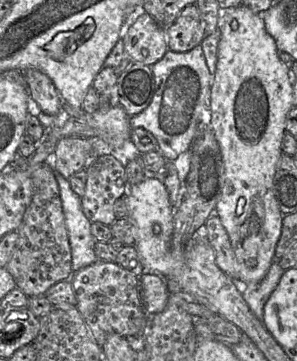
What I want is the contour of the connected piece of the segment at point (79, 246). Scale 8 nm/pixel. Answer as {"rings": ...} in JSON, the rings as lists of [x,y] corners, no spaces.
{"rings":[[[54,171],[58,183],[65,226],[68,232],[72,253],[72,269],[76,272],[95,263],[96,239],[91,232],[92,222],[82,210],[81,198],[74,193],[69,181],[59,172]]]}

